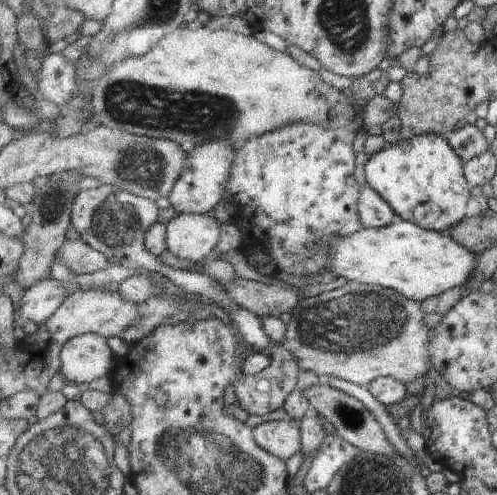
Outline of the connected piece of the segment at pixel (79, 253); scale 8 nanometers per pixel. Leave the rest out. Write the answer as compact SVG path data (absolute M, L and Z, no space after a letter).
M78 239L66 241L57 254L58 260L68 266L74 274L89 275L94 272L100 272L113 263L106 258L99 250L86 244L84 240Z

